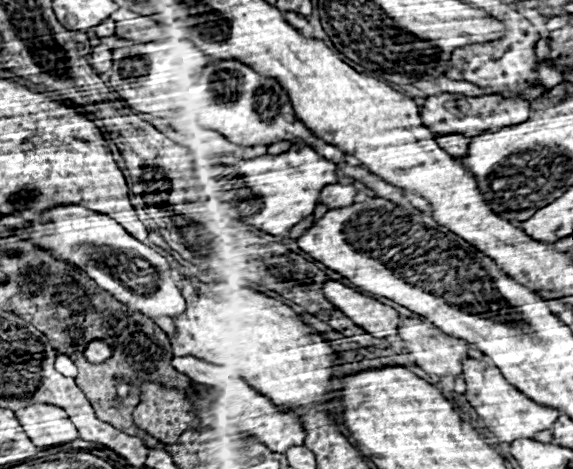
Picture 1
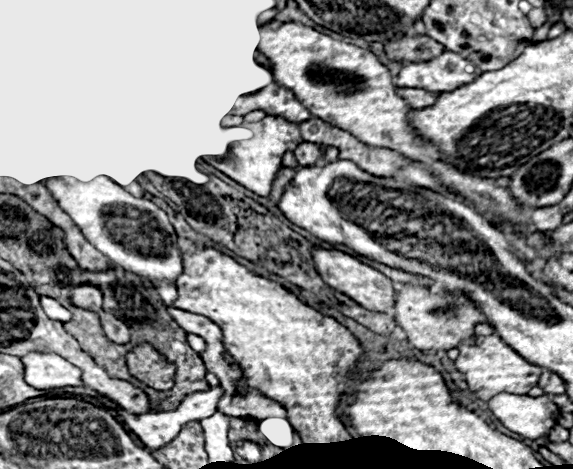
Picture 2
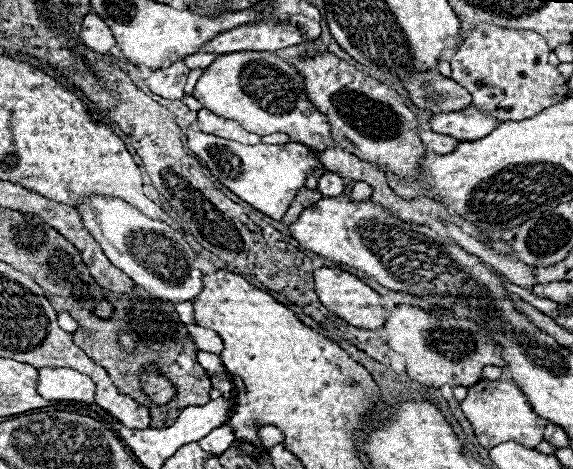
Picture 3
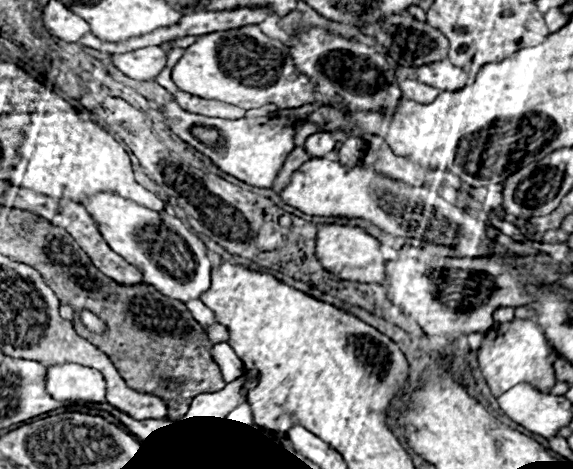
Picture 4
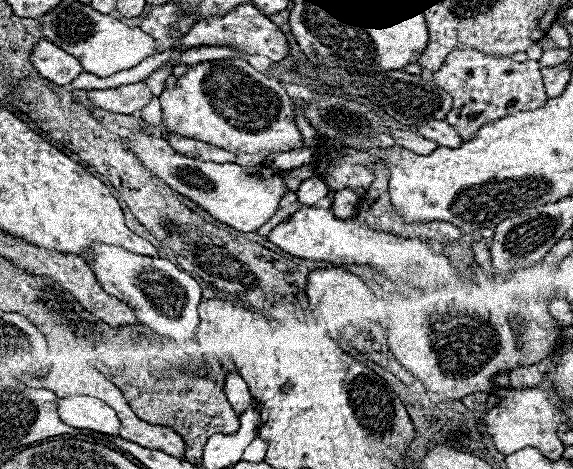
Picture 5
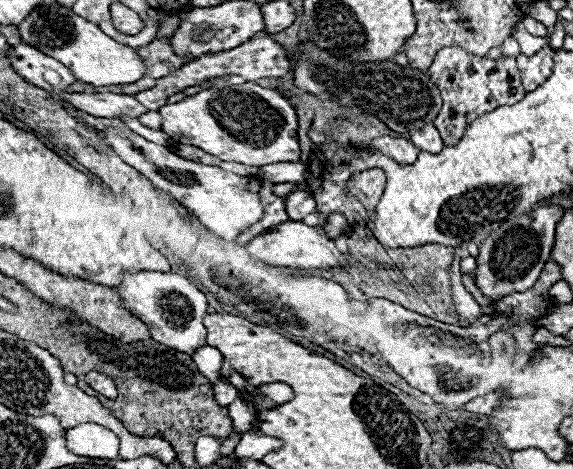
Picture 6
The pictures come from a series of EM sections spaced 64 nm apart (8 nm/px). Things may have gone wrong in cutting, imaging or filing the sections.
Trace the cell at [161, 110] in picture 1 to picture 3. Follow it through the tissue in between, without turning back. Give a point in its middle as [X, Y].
[153, 34]

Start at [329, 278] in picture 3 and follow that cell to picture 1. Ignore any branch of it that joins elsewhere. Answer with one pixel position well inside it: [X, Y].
[380, 320]

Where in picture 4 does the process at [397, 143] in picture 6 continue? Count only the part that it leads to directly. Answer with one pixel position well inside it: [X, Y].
[414, 90]

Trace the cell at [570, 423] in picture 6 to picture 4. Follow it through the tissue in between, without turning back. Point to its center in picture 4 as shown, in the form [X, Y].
[566, 373]

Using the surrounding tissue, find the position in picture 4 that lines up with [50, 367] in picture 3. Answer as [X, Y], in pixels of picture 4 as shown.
[55, 361]

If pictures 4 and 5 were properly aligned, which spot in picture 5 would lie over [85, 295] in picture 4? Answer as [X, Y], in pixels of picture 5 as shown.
[77, 342]

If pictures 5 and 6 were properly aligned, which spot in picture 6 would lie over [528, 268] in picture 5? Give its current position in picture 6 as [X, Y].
[522, 291]

